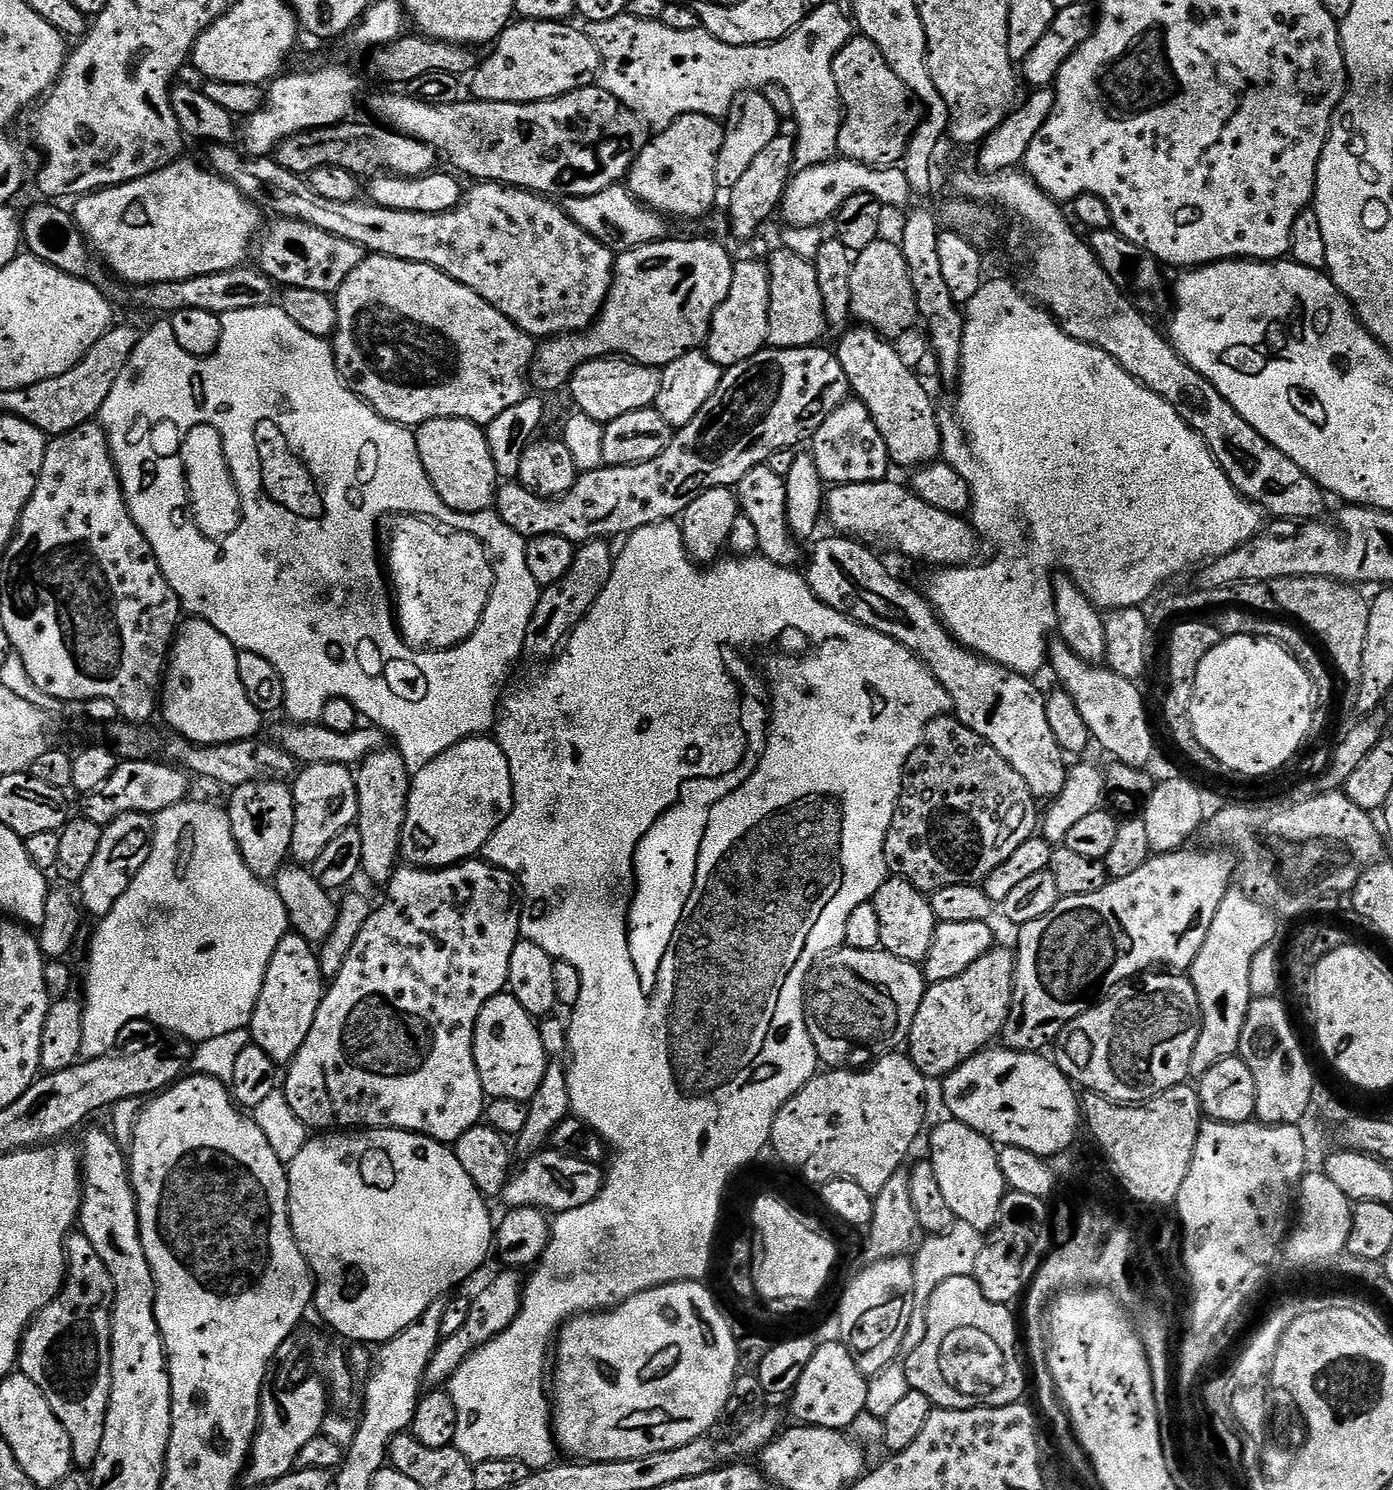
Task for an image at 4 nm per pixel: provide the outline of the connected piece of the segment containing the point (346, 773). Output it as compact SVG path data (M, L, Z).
M310 764L299 769L291 789L296 813L290 856L295 863L310 866L333 838L355 825L358 814L356 777L347 764Z

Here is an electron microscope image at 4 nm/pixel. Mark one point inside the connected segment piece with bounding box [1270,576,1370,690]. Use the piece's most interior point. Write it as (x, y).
(1337, 613)

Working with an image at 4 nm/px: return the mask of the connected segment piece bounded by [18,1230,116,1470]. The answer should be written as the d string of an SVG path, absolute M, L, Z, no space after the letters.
M73 1231L66 1241L64 1288L54 1298L54 1302L46 1305L33 1318L20 1342L19 1371L31 1378L40 1387L42 1394L46 1394L50 1410L54 1410L58 1422L62 1422L70 1438L73 1465L80 1470L91 1469L98 1458L98 1450L102 1450L102 1434L106 1430L106 1414L112 1389L112 1303L115 1301L114 1282L106 1262L98 1258L94 1242L90 1242L84 1232Z

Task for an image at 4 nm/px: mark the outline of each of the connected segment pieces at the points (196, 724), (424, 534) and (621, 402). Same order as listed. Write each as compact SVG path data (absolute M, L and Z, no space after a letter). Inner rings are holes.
M188 618L177 628L176 638L172 642L170 659L166 665L166 675L162 685L162 700L163 703L168 703L165 708L163 705L162 716L164 712L169 726L172 727L171 731L177 736L185 736L191 744L229 744L230 742L238 742L239 740L251 740L261 735L260 720L262 720L262 713L256 709L254 702L250 702L250 698L246 698L246 686L242 686L242 678L238 678L238 650L229 642L226 634L214 630L214 626L210 626L210 622L206 622L205 620Z
M392 510L383 515L379 522L381 528L378 536L378 548L382 553L383 559L386 563L383 563L383 574L388 580L388 593L392 598L392 608L398 612L398 626L402 628L402 632L406 634L408 638L408 648L410 650L424 650L424 652L430 652L430 654L440 654L440 656L448 655L448 652L457 652L460 647L464 647L470 641L472 641L472 626L476 624L478 616L482 614L482 608L484 608L484 600L496 590L498 587L498 557L495 550L482 550L472 538L470 534L464 534L464 532L448 532L446 522L438 522L430 516L406 516L404 510L398 512L398 510Z
M604 357L591 360L580 366L569 380L568 391L570 390L573 400L576 402L575 407L579 411L584 412L590 418L594 418L595 421L605 424L613 421L614 418L620 418L622 414L651 407L661 389L661 374L660 368L650 367L648 364L640 364L621 357Z

